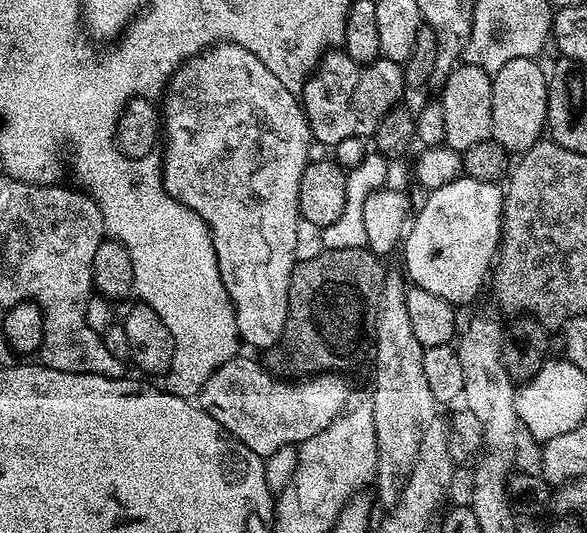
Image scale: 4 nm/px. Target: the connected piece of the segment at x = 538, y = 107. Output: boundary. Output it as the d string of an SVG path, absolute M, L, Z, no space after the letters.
M514 58L492 76L492 139L508 154L529 152L542 139L548 123L548 77L544 76L535 59Z

